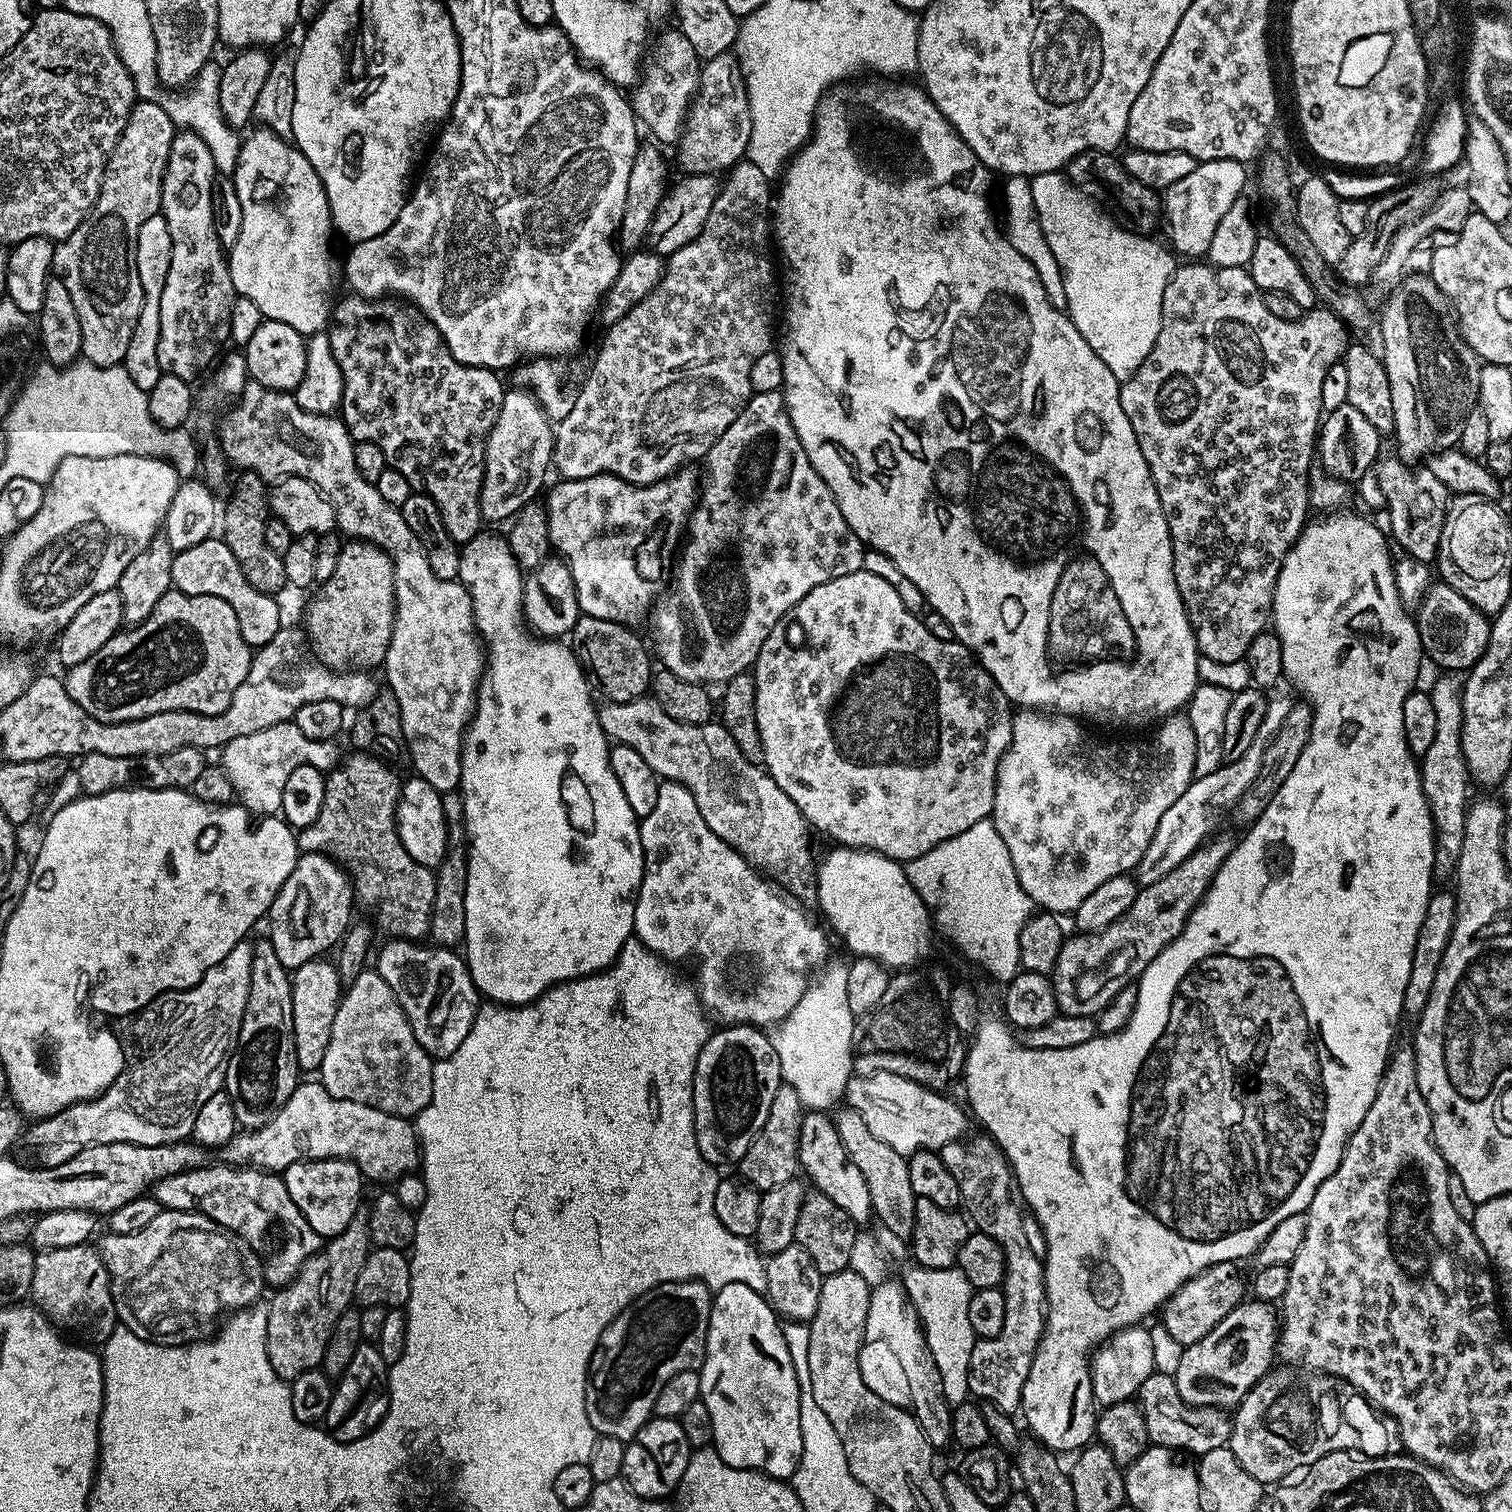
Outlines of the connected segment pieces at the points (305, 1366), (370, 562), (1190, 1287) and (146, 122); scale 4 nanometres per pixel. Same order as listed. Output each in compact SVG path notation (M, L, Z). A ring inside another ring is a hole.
M357 1214L342 1230L342 1234L331 1237L298 1270L290 1283L283 1285L280 1292L267 1305L266 1350L274 1374L285 1382L306 1374L311 1368L320 1368L326 1354L326 1342L334 1330L334 1322L353 1303L356 1295L358 1273L366 1262L370 1251L367 1215Z
M349 539L340 545L338 566L334 569L334 574L330 574L330 578L323 581L315 592L316 597L308 604L306 632L313 645L324 644L323 663L333 670L340 670L345 666L359 666L364 670L379 669L390 646L396 617L396 587L392 559L378 546L367 544L365 540Z
M1227 1260L1221 1264L1210 1266L1200 1272L1193 1280L1187 1280L1162 1307L1162 1322L1170 1335L1180 1345L1187 1346L1198 1342L1198 1338L1206 1338L1230 1310L1234 1310L1246 1299L1246 1280L1240 1277L1240 1272L1233 1261ZM1245 1292L1245 1293L1244 1293Z
M137 99L114 150L108 155L108 168L95 206L74 234L55 245L55 271L64 280L78 312L82 356L95 368L123 365L134 326L138 326L144 301L136 265L138 226L160 212L162 178L177 131L177 125L160 104Z

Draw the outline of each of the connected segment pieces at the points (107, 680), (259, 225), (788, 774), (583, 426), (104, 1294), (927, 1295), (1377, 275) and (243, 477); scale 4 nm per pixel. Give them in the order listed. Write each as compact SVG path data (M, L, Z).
M173 590L162 594L158 606L150 610L142 623L118 631L98 654L90 654L86 662L78 662L78 666L67 669L63 682L70 698L74 698L86 714L102 722L130 722L163 712L213 716L222 714L222 710L230 706L234 690L246 679L253 655L246 638L242 638L242 630L238 630L238 614L234 614L230 602L206 594L187 596L185 592Z
M260 126L257 129L257 132L249 131L247 133L249 136L243 137L238 154L238 166L234 173L238 202L242 205L242 230L238 230L238 242L234 242L234 246L227 253L230 282L234 286L237 296L250 298L250 302L254 302L254 306L258 306L258 310L264 315L264 319L286 322L286 326L291 326L294 330L298 330L298 334L307 338L314 335L315 332L323 332L327 329L332 319L334 297L337 295L337 293L335 294L336 279L339 281L342 276L341 265L338 260L336 264L336 256L332 253L332 240L334 241L332 215L330 214L329 203L326 202L322 178L318 178L314 166L310 166L310 162L306 162L306 158L296 148L296 145L289 142L285 137L279 136L276 132L271 132L266 127Z
M863 570L854 574L842 574L842 578L830 578L830 582L814 586L814 590L810 590L810 594L806 594L806 598L796 604L795 616L796 624L804 631L804 640L808 645L805 648L795 648L784 633L785 625L778 623L766 638L766 642L762 642L762 650L751 673L756 687L754 714L758 722L758 734L762 738L763 767L774 778L774 782L778 782L790 802L794 802L794 806L802 810L809 825L817 833L825 832L837 845L868 848L871 852L880 852L891 860L907 862L970 830L974 822L989 819L994 806L1000 759L1010 746L1014 708L970 649L957 639L934 638L934 634L926 630L923 619L917 613L906 610L902 598L898 598L898 593L894 586L890 586L890 582L878 578L878 574Z
M746 158L739 164L727 169L719 185L714 206L710 208L710 214L706 218L706 226L682 250L678 250L673 256L667 257L664 265L664 274L660 277L658 286L642 302L638 302L618 322L607 325L604 341L600 344L600 350L596 354L596 361L580 388L580 393L575 393L570 414L562 418L555 425L555 444L552 452L552 468L560 471L559 474L565 480L581 480L597 476L603 472L609 472L612 476L622 478L631 484L653 484L659 480L673 476L681 468L691 465L691 460L707 457L708 451L726 434L730 422L738 418L738 414L746 406L746 402L752 396L752 383L750 382L750 370L754 362L762 358L772 347L772 327L778 324L778 268L772 265L772 256L768 253L770 248L770 209L774 204L774 188L770 185L770 178L758 170Z
M92 1246L62 1247L59 1250L39 1251L35 1258L31 1282L33 1305L58 1328L84 1328L86 1337L103 1342L118 1327L116 1307L109 1286L109 1274L99 1251Z
M911 1266L902 1275L904 1292L908 1303L916 1309L916 1316L924 1326L924 1337L928 1349L942 1374L942 1394L946 1394L946 1402L953 1406L963 1404L969 1399L968 1371L970 1370L970 1354L974 1350L977 1337L974 1326L970 1326L970 1298L973 1294L972 1283L962 1274L958 1267L922 1268Z
M1467 187L1447 188L1441 191L1436 201L1422 214L1413 224L1408 224L1398 235L1392 239L1392 245L1388 248L1387 254L1378 262L1374 270L1372 280L1383 290L1391 290L1397 284L1401 284L1407 276L1419 276L1432 271L1432 259L1434 250L1441 244L1453 239L1466 226L1466 218L1474 211L1472 199Z
M241 471L240 476L231 485L232 497L228 505L222 508L222 526L224 522L224 533L222 539L226 546L230 546L230 554L238 561L242 574L246 574L246 582L254 586L254 590L262 590L273 594L279 593L280 587L288 584L286 578L286 566L284 557L274 554L270 546L266 546L266 522L270 518L268 507L269 485L264 477L253 472Z

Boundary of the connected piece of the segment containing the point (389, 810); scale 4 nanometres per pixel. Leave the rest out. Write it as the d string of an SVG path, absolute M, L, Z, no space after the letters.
M367 754L345 755L339 765L327 773L324 785L326 794L322 798L322 810L310 826L299 829L296 847L301 853L323 852L332 857L352 881L352 891L357 905L365 904L376 915L374 924L392 938L403 938L420 942L428 936L428 923L434 906L436 877L433 869L422 866L406 854L406 846L398 838L396 829L396 803L400 797L401 781L391 772L389 765L378 756Z

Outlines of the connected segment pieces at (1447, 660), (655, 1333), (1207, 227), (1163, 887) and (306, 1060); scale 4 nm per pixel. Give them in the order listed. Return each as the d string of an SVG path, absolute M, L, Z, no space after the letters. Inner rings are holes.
M1443 582L1433 583L1425 593L1418 605L1418 623L1420 641L1427 659L1432 659L1440 670L1447 670L1452 674L1460 674L1474 667L1490 642L1492 626L1489 617L1466 602L1466 598L1458 594L1458 590Z
M700 1280L659 1284L646 1295L639 1296L630 1307L622 1309L612 1319L610 1326L606 1326L600 1345L592 1355L592 1367L586 1386L586 1414L590 1418L590 1426L594 1426L597 1434L625 1442L632 1440L647 1420L653 1419L658 1390L662 1390L662 1386L666 1386L674 1374L699 1369L706 1354L706 1334L713 1295L713 1289L707 1288Z
M1202 160L1191 174L1186 174L1186 178L1163 189L1162 216L1166 224L1168 220L1171 247L1181 257L1207 257L1214 230L1218 230L1218 222L1222 222L1226 210L1230 210L1230 206L1245 195L1244 183L1248 180L1248 170L1245 165L1233 160Z
M1222 832L1201 844L1186 862L1170 870L1170 874L1158 878L1158 882L1143 885L1136 893L1134 906L1130 906L1122 918L1101 932L1080 932L1065 939L1062 950L1058 950L1058 962L1050 974L1056 1006L1063 1015L1099 1016L1118 990L1130 982L1139 981L1146 966L1150 966L1150 962L1154 962L1154 958L1182 934L1196 903L1204 897L1222 862L1226 862L1236 845L1235 835Z
M331 959L311 960L298 966L290 976L292 982L292 1009L294 1010L294 1050L301 1073L315 1073L322 1066L330 1030L334 1030L334 1014L338 1014L342 981Z

